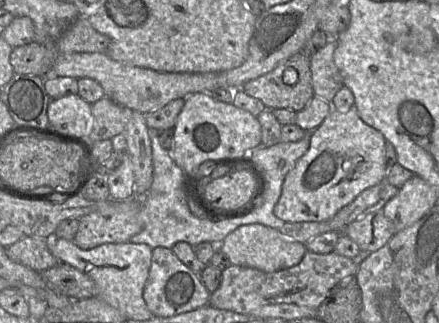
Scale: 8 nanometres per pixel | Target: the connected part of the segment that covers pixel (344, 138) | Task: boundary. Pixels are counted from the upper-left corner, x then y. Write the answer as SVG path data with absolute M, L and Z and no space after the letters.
M354 105L348 111L332 109L315 130L307 132L311 132L309 148L287 173L281 196L274 207L274 214L285 222L324 221L331 218L362 191L382 183L388 168L385 162L386 138L361 119Z

